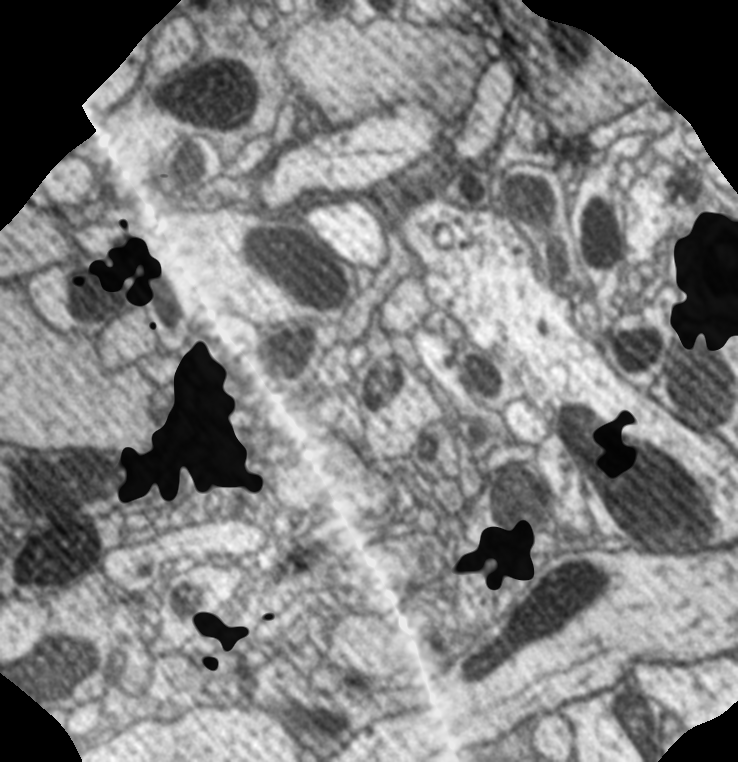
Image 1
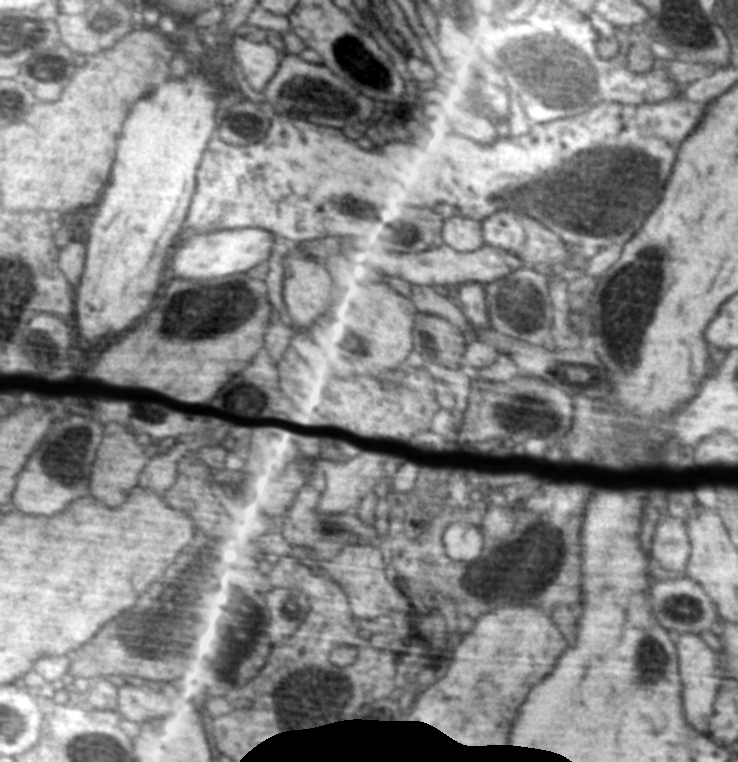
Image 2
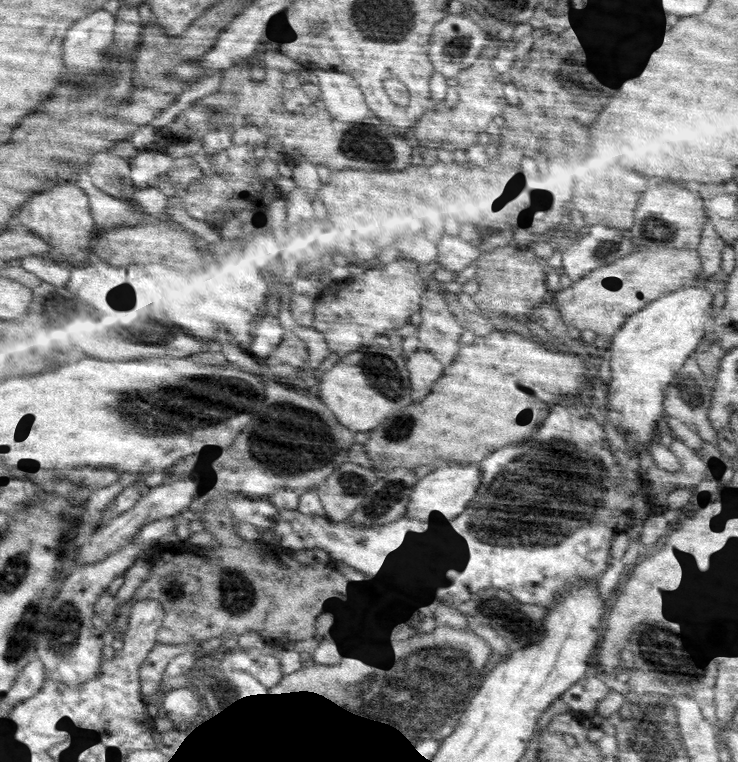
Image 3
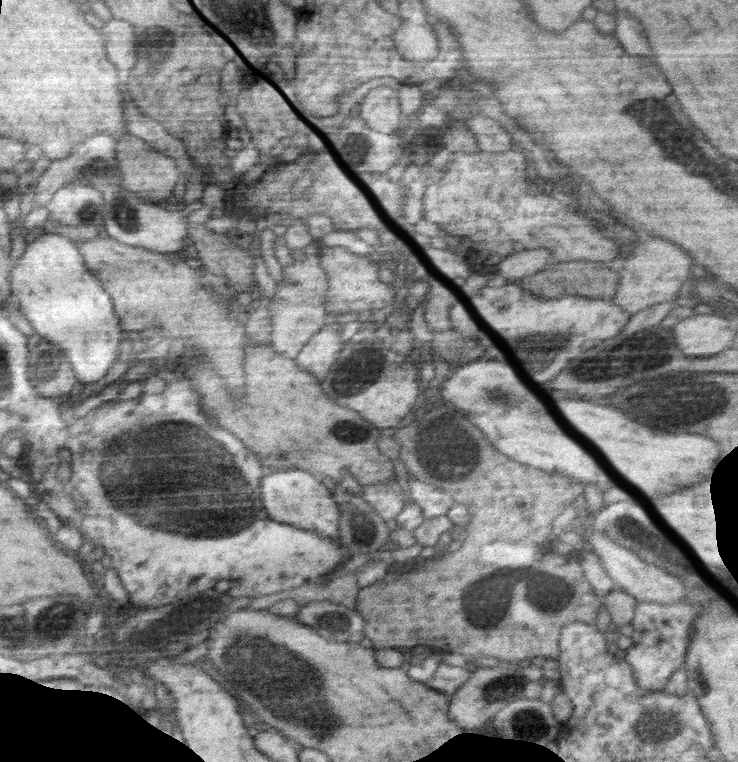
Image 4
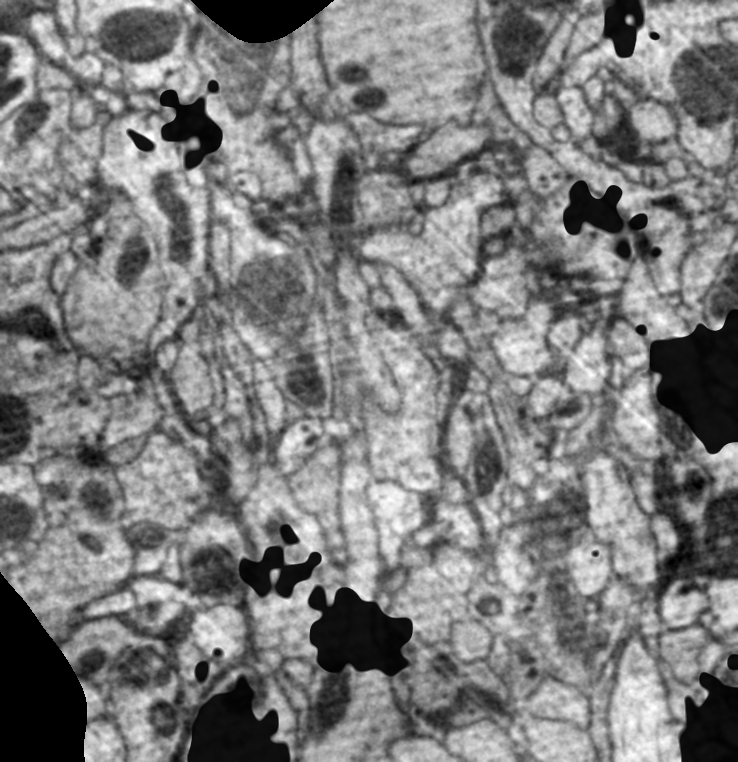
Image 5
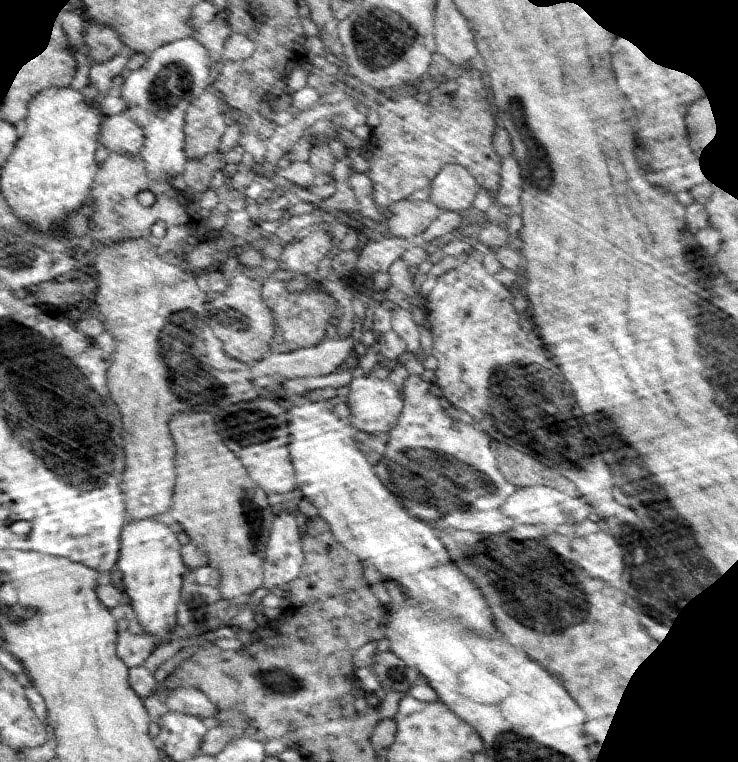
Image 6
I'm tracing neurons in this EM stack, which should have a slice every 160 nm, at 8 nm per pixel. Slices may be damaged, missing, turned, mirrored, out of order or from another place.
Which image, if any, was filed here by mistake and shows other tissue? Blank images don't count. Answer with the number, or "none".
5

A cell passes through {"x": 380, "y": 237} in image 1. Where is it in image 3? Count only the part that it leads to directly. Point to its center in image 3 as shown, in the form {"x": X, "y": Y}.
{"x": 439, "y": 496}

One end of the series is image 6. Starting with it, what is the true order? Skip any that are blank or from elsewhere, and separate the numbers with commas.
6, 4, 3, 2, 1

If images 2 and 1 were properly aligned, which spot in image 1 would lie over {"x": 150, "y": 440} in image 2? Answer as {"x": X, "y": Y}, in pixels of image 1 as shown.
{"x": 169, "y": 348}

